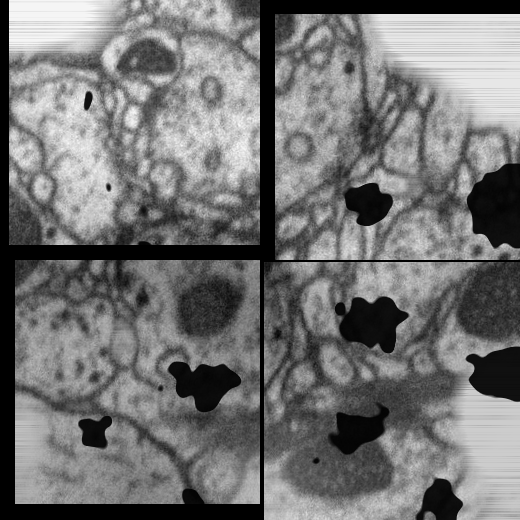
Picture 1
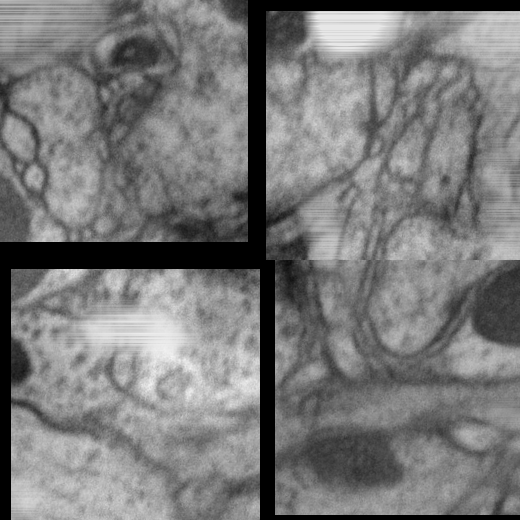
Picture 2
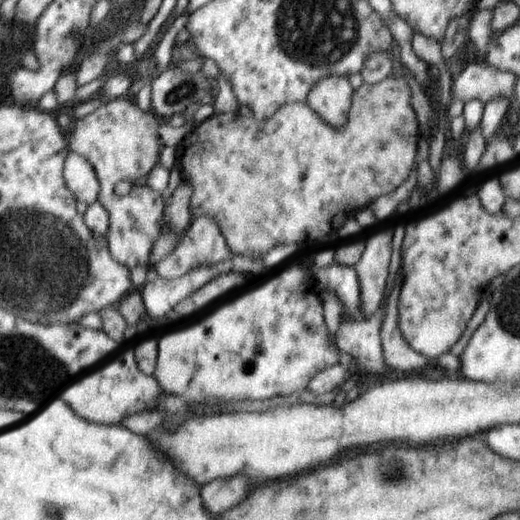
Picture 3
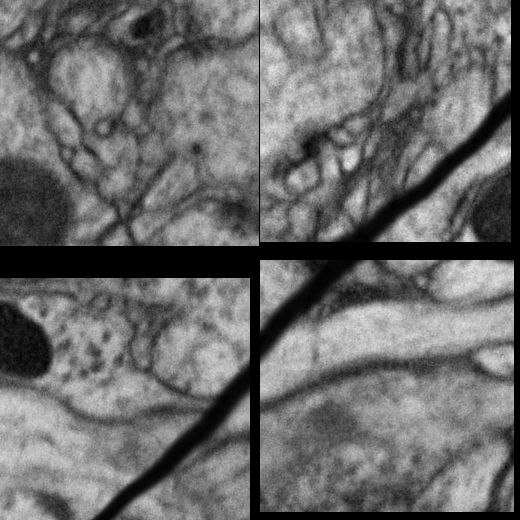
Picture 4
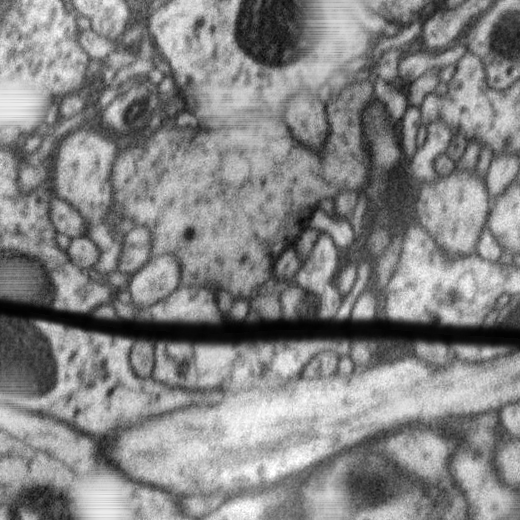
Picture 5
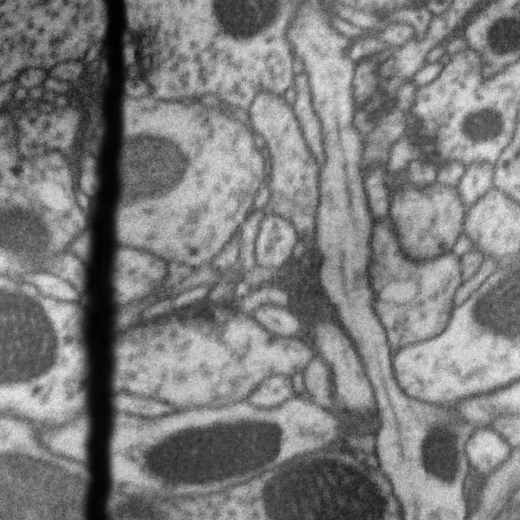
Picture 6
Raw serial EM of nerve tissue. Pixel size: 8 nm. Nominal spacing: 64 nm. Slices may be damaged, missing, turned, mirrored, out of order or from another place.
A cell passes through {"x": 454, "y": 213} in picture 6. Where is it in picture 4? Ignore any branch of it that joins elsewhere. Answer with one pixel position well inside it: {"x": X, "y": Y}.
{"x": 457, "y": 118}

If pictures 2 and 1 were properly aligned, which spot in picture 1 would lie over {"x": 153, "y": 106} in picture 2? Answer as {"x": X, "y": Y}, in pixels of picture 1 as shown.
{"x": 157, "y": 113}

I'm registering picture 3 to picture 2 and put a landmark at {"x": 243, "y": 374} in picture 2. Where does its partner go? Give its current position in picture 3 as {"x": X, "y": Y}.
{"x": 271, "y": 358}

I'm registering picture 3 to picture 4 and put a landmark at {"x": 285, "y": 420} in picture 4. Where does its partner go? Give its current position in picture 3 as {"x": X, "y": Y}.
{"x": 307, "y": 500}

